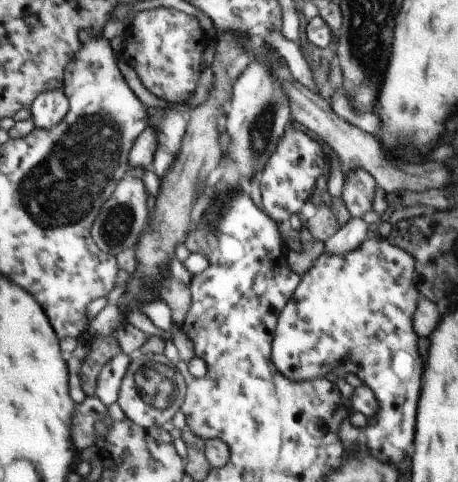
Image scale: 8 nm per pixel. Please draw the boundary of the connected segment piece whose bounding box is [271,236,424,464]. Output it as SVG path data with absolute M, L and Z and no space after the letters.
M381 236L367 238L358 248L340 256L322 253L301 276L292 298L279 314L271 344L272 362L290 382L311 381L329 369L339 377L356 374L374 391L379 409L365 427L367 446L378 460L390 464L402 462L414 444L420 376L424 372L418 353L419 336L413 327L413 314L422 297L417 278L415 258Z

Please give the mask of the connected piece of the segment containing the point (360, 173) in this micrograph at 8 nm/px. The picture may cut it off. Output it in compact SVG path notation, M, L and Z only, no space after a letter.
M363 168L350 170L345 176L341 197L352 217L362 217L372 210L376 188L375 178Z

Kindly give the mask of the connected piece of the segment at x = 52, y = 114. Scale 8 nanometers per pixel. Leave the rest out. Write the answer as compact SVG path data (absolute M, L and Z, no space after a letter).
M63 90L46 91L32 103L30 110L35 126L50 130L66 118L70 100Z

